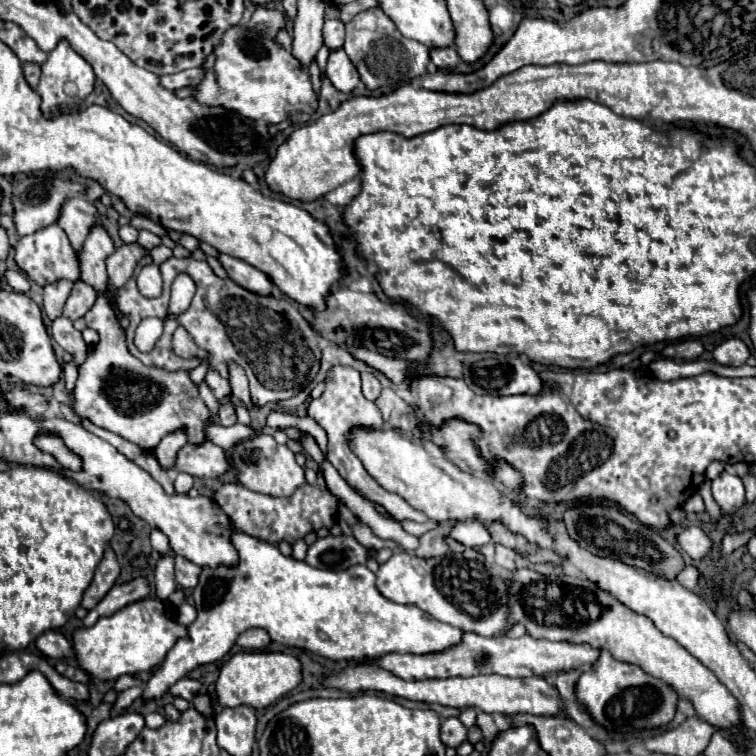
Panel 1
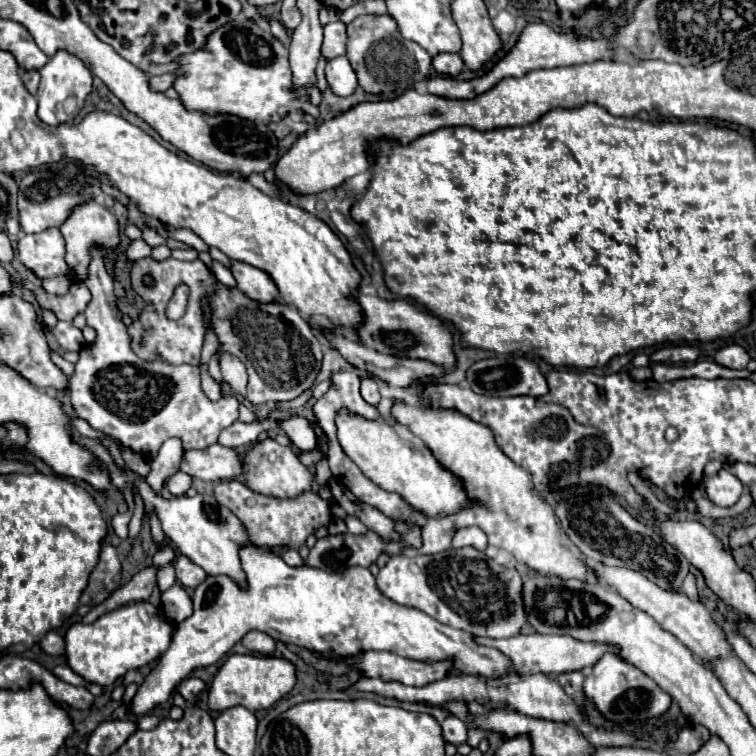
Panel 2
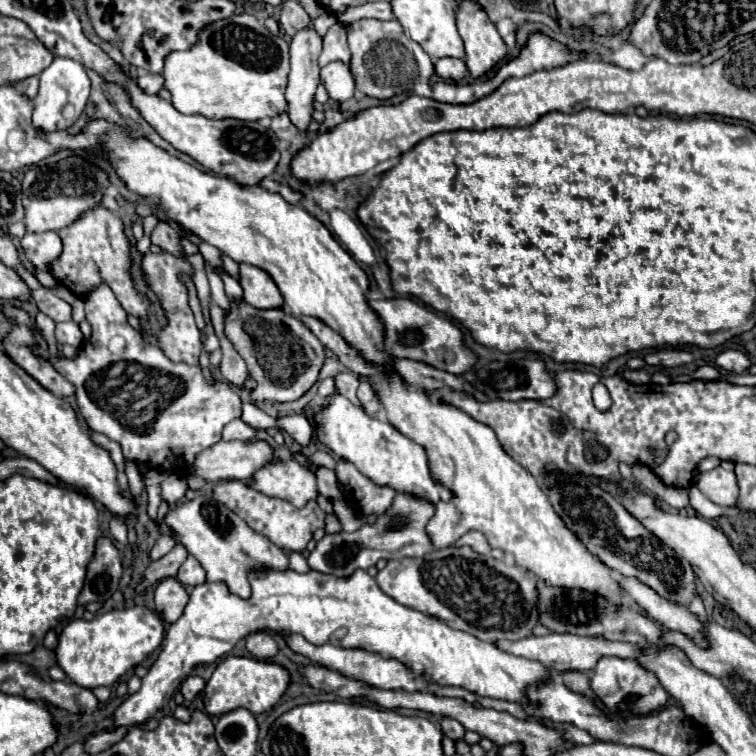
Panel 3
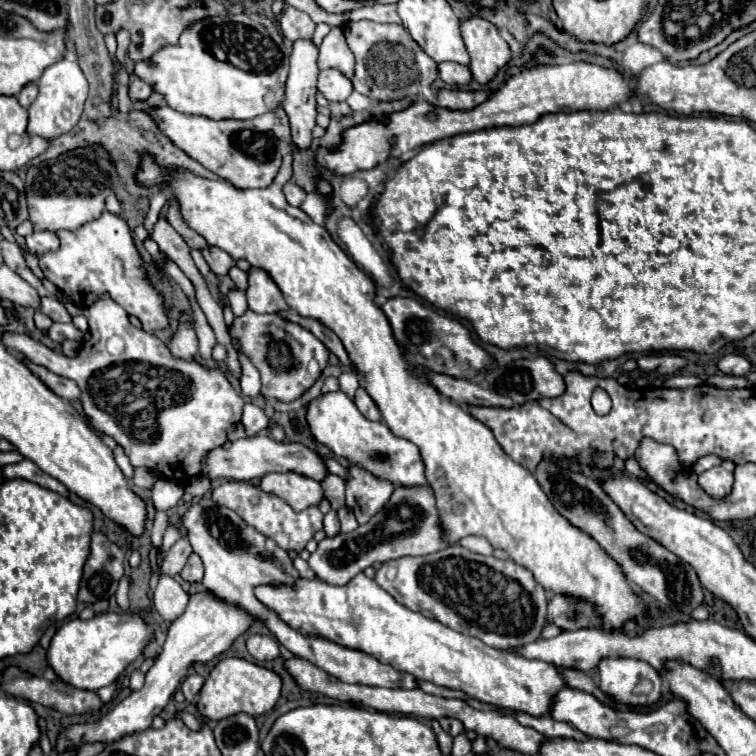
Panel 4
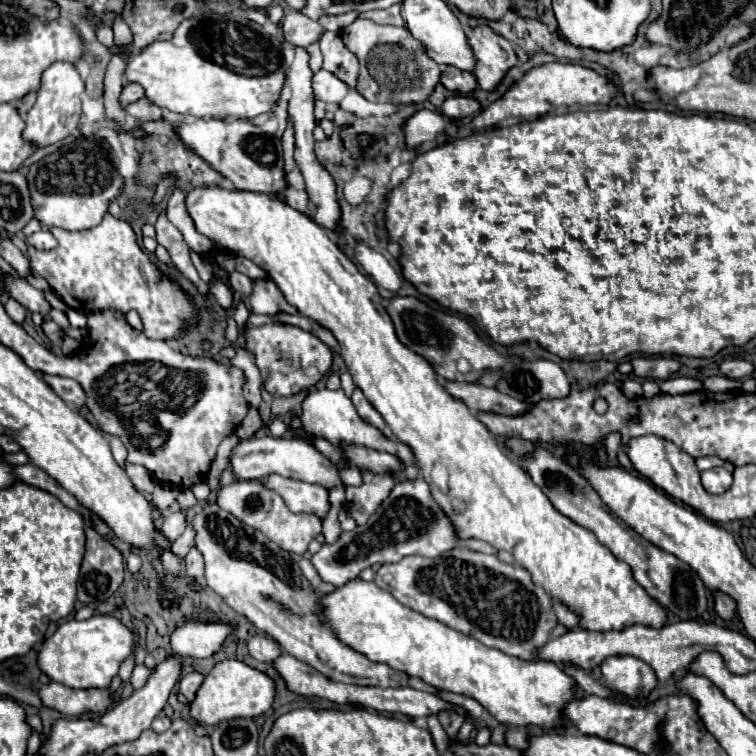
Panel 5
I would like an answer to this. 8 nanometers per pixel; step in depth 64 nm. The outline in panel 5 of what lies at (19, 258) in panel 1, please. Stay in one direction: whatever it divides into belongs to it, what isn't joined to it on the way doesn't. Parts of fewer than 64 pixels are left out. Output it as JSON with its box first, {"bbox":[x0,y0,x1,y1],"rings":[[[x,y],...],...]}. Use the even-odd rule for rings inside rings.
{"bbox":[28,230,56,250],"rings":[[[40,230],[40,232],[34,232],[32,236],[28,236],[28,244],[32,244],[38,250],[54,250],[56,238],[48,230]]]}

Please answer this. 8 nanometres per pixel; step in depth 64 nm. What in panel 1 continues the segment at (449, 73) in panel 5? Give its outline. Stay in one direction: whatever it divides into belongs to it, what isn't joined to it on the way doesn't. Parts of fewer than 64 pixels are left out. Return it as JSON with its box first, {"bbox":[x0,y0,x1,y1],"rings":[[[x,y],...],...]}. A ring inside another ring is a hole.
{"bbox":[430,46,460,70],"rings":[[[454,46],[434,48],[434,50],[430,50],[430,58],[438,70],[454,70],[460,62],[460,56]]]}

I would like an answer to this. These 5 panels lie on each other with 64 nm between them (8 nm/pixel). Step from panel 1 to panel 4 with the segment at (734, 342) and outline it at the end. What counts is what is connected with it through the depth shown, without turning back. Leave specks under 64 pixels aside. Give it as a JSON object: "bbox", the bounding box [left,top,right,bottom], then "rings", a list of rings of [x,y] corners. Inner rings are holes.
{"bbox":[718,354,752,376],"rings":[[[728,354],[724,356],[720,362],[718,362],[718,368],[720,372],[724,374],[732,374],[732,376],[746,376],[752,368],[752,364],[744,358],[744,356],[738,356],[738,354]]]}

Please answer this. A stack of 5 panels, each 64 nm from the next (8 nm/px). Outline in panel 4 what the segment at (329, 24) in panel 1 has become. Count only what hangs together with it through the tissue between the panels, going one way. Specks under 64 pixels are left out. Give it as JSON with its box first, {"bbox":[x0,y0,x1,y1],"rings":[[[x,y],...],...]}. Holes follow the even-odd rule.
{"bbox":[318,28,354,76],"rings":[[[332,28],[326,38],[320,44],[320,56],[318,56],[318,68],[336,68],[344,76],[354,76],[354,56],[344,40],[344,34],[340,28]]]}

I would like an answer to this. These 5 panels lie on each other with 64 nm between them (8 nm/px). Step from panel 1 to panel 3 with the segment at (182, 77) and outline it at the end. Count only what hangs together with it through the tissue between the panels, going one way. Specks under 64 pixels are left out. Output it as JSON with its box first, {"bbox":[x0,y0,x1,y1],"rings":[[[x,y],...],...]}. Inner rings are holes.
{"bbox":[136,72,162,94],"rings":[[[142,72],[142,74],[138,74],[136,84],[140,84],[140,90],[144,94],[156,94],[162,88],[162,76],[150,74],[150,72]]]}

